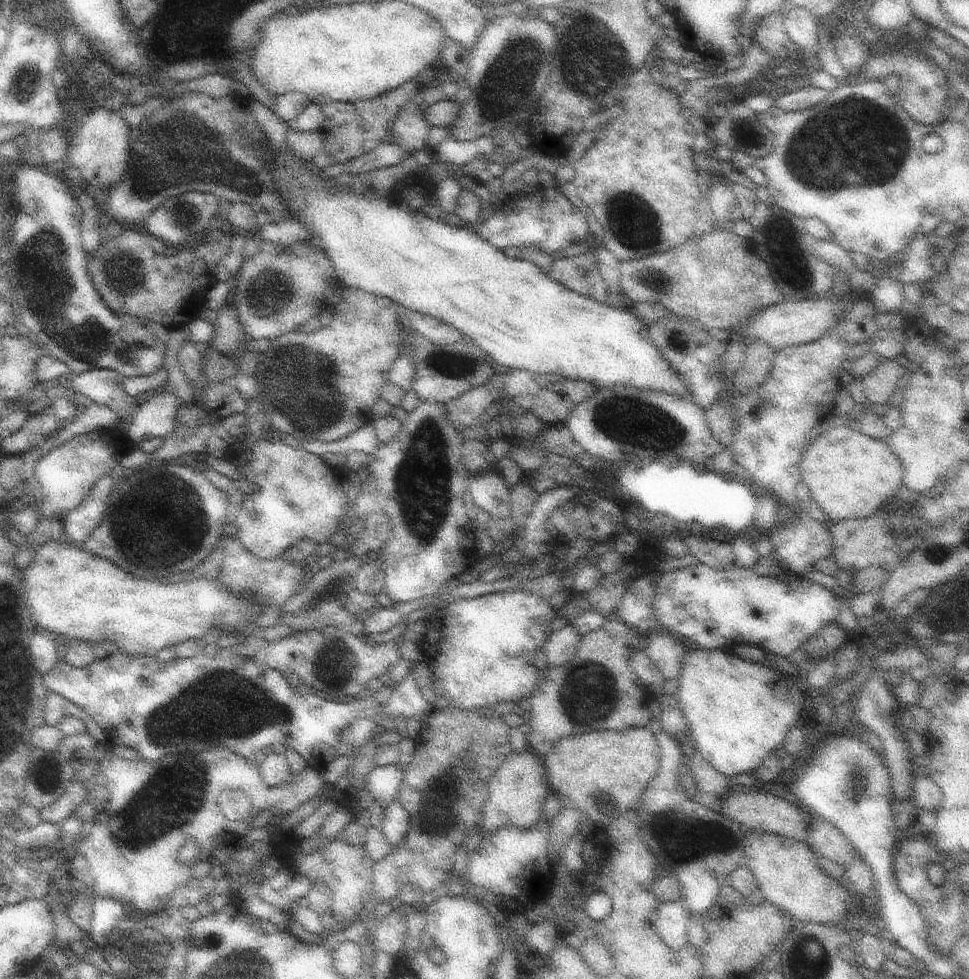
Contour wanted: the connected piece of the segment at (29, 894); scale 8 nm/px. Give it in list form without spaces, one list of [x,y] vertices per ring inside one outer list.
[[[19,864],[5,872],[9,890],[5,896],[7,906],[21,904],[25,900],[45,900],[51,886],[51,874],[43,872],[37,864]]]

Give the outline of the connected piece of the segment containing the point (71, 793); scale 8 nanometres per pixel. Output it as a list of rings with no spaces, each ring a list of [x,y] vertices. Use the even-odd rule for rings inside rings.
[[[75,776],[73,784],[67,788],[67,792],[65,792],[55,804],[51,804],[49,808],[43,808],[43,810],[39,812],[41,820],[43,820],[43,822],[61,824],[65,818],[73,816],[73,812],[77,812],[79,804],[81,804],[83,800],[87,800],[87,788],[89,788],[89,784],[87,784],[87,782],[79,782],[77,776]]]

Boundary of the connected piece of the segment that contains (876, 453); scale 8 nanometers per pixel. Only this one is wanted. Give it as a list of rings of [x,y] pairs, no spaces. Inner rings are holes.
[[[837,422],[811,436],[809,448],[801,456],[803,482],[811,490],[813,510],[827,516],[829,524],[847,518],[867,518],[905,486],[901,458],[885,440],[875,440],[855,428],[853,422]]]

